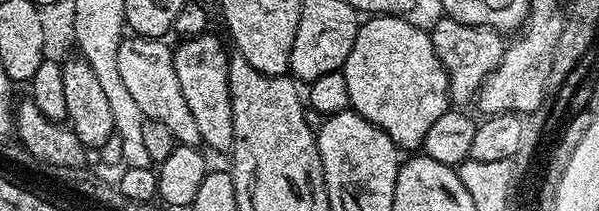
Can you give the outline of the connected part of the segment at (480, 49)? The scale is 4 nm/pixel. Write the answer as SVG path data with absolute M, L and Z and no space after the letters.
M439 17L429 34L437 57L447 74L447 94L450 102L455 105L474 104L483 82L489 77L489 73L499 64L499 58L505 50L505 39L500 32L492 27L478 27L477 25L465 25L461 21L453 21L446 17Z

